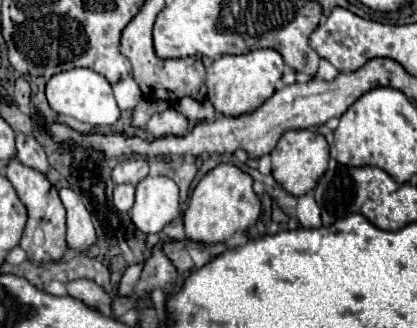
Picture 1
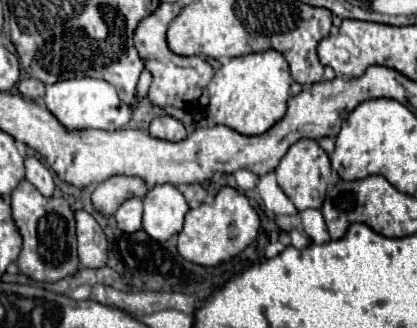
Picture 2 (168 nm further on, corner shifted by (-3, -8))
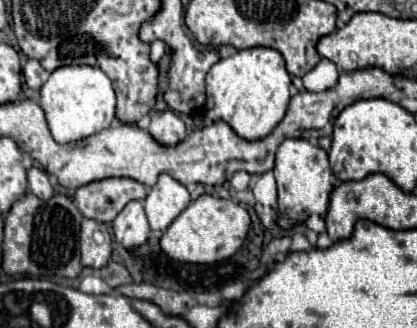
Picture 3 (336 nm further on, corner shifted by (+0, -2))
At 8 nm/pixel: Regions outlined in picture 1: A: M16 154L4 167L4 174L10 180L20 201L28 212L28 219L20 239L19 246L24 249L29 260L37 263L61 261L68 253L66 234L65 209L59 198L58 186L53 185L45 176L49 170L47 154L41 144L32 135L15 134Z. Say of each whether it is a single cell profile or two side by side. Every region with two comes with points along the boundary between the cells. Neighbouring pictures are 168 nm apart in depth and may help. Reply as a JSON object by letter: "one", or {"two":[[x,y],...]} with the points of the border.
{"A":{"two":[[15,154],[23,163],[38,169],[44,174]]}}

